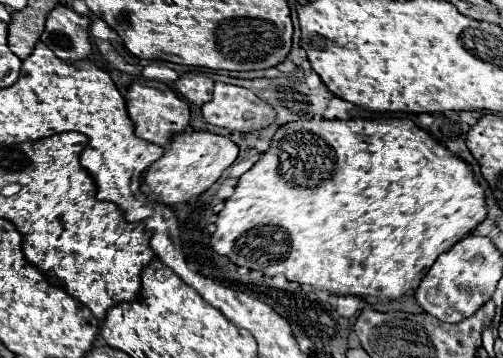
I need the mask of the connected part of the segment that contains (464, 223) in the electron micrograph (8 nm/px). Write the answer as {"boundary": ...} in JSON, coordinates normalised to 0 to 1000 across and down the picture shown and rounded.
{"boundary":[[[742,327],[742,332],[594,332],[559,349],[539,405],[527,427],[519,427],[515,450],[475,494],[467,539],[447,561],[443,589],[431,601],[427,651],[419,656],[419,690],[427,707],[455,718],[467,740],[483,740],[495,751],[523,757],[527,768],[567,768],[575,785],[606,791],[626,807],[650,807],[666,824],[742,824],[793,835],[813,807],[825,807],[849,763],[849,751],[865,735],[865,723],[905,684],[917,662],[932,656],[960,612],[968,606],[964,545],[952,511],[940,494],[940,472],[920,444],[905,439],[893,416],[881,416],[849,366],[829,355],[813,327]]]}

